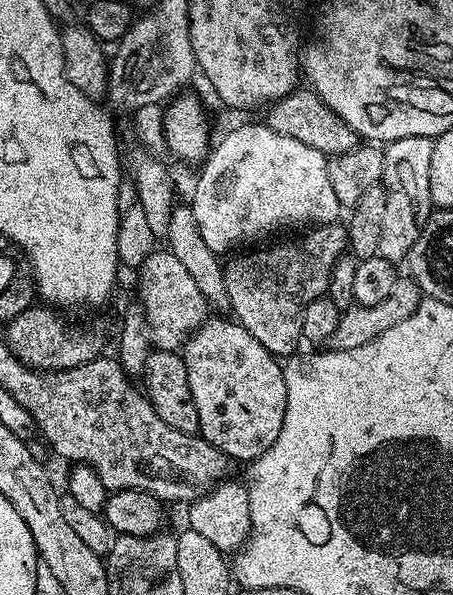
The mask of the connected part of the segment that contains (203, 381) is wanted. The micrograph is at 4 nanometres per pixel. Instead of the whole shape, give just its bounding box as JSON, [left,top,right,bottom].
[183,316,287,464]

